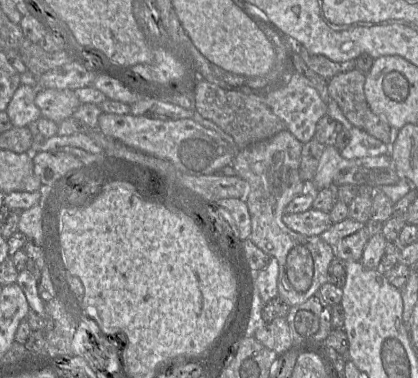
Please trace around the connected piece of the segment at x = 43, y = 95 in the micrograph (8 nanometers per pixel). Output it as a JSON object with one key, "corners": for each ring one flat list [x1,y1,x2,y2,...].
{"corners":[[39,89,35,104,40,109,41,116,59,124,71,117,81,102,71,89]]}

